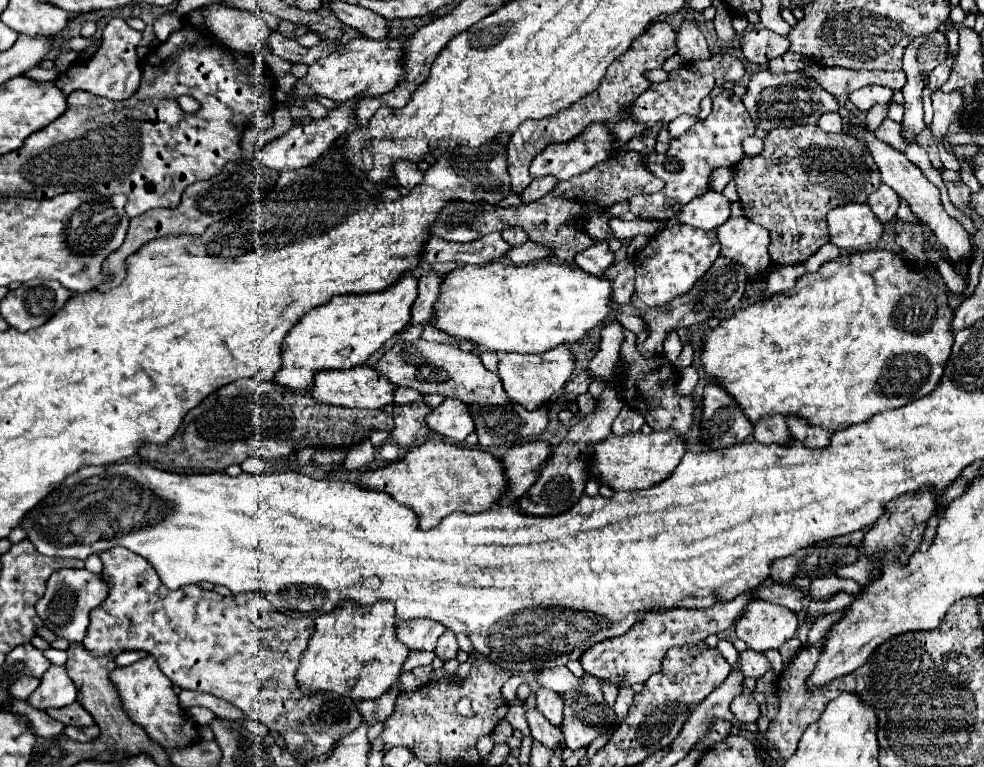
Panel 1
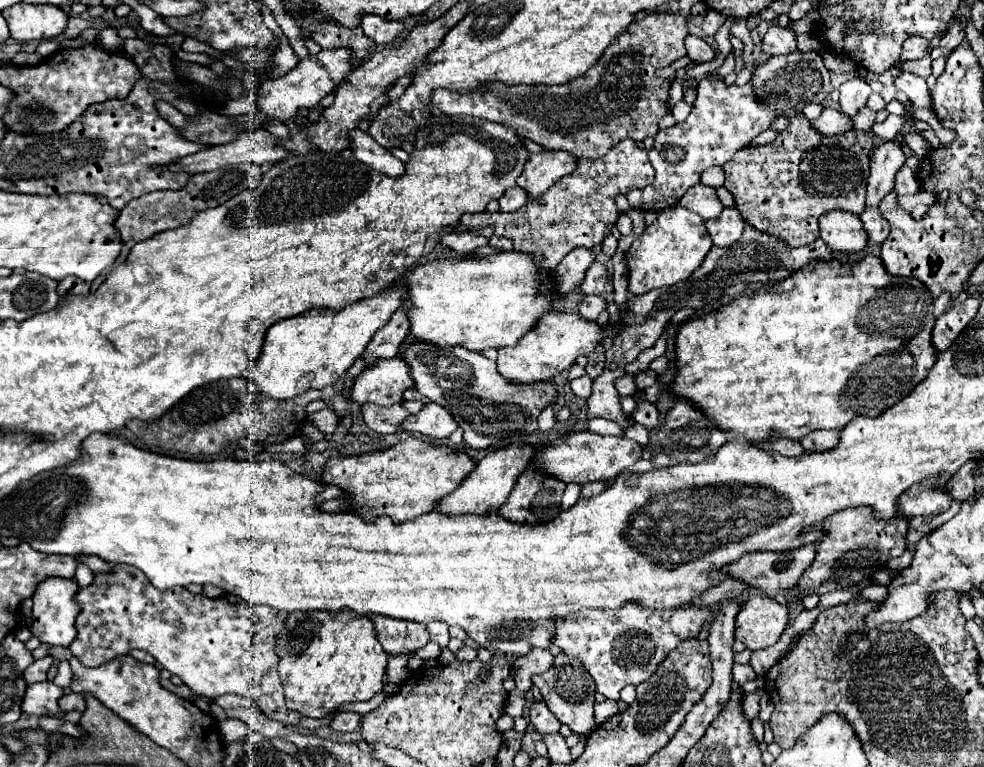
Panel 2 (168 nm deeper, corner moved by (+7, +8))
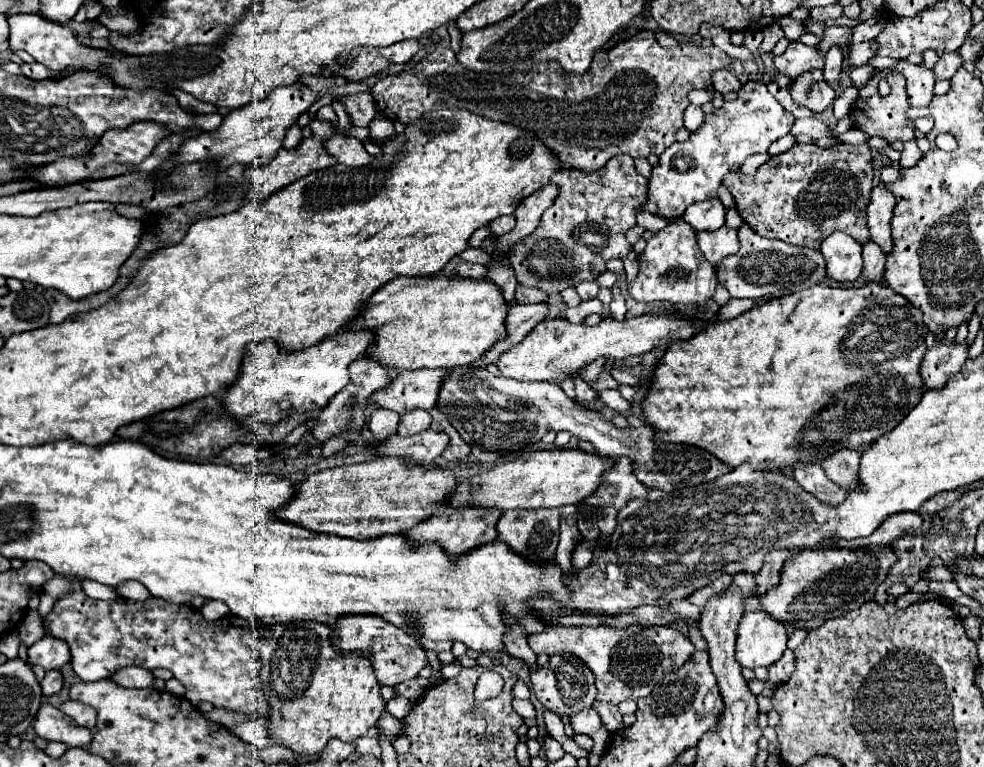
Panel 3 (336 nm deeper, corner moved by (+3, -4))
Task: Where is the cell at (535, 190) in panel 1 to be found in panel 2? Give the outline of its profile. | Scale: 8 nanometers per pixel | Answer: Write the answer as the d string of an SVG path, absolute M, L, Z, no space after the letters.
M514 186L498 202L500 202L500 212L516 212L528 202L528 198L524 196L524 192L520 192L520 188Z

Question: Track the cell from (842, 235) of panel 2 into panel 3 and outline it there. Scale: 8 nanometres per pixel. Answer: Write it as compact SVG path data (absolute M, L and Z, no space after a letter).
M834 232L828 236L820 252L826 260L826 272L836 282L854 282L862 272L862 246L848 234Z

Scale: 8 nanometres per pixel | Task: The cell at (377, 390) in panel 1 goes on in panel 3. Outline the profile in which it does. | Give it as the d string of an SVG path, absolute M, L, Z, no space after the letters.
M416 370L416 372L398 372L398 376L380 392L372 394L372 402L378 408L388 408L400 416L422 408L430 410L436 406L440 384L446 376L446 370Z

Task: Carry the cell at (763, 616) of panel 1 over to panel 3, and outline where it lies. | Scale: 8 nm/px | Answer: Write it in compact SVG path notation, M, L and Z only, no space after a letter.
M764 610L744 612L738 624L736 660L746 668L770 666L784 654L786 642L784 624L772 620Z

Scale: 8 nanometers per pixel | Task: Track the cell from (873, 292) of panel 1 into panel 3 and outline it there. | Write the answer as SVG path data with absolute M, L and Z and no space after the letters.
M866 282L860 288L830 288L826 284L816 284L808 290L794 292L784 298L766 300L764 304L754 306L752 310L740 314L738 318L710 326L688 340L676 340L666 350L664 358L658 362L652 380L652 390L648 392L642 404L644 416L656 428L656 438L660 442L668 440L676 444L682 442L682 444L700 446L710 454L714 454L718 460L726 462L728 466L750 464L756 470L780 470L780 468L792 468L794 462L808 462L808 464L820 462L822 458L828 458L840 448L860 448L874 442L878 436L896 428L908 416L908 412L922 398L924 380L920 376L920 362L926 354L926 336L928 336L928 326L922 320L922 312L904 296L896 294L884 282L880 284Z

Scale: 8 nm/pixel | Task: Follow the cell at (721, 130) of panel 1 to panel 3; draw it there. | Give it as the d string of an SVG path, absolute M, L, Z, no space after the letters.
M744 82L736 100L708 112L704 124L686 142L674 142L660 154L650 174L648 200L636 212L650 212L668 220L682 218L690 204L716 198L716 190L728 172L740 170L748 156L766 152L774 140L790 134L792 124L794 116L782 108L764 82Z

